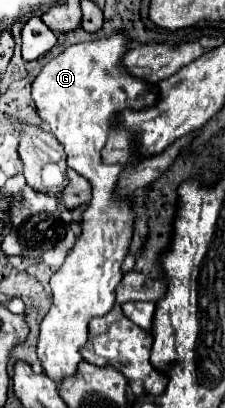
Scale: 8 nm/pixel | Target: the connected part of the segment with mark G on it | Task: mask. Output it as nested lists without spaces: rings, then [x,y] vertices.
[[[122,34],[74,44],[52,58],[32,84],[32,98],[46,130],[64,146],[68,166],[92,184],[92,200],[82,214],[82,232],[68,252],[64,266],[50,280],[52,306],[40,324],[38,360],[56,384],[76,374],[78,362],[82,360],[78,350],[86,344],[90,318],[112,310],[116,286],[122,280],[120,266],[132,238],[134,216],[130,204],[126,198],[114,200],[114,186],[124,166],[108,166],[100,158],[114,116],[124,108],[140,110],[142,106],[150,106],[156,96],[150,86],[118,74],[118,58],[126,52],[126,44],[128,38]]]

